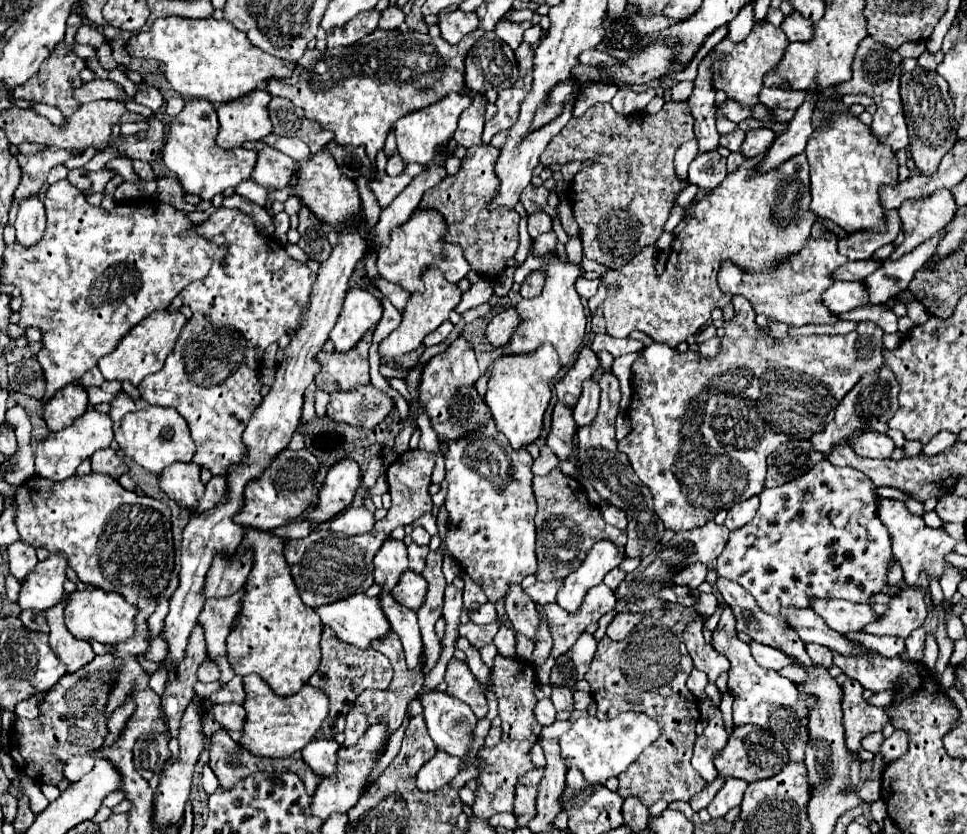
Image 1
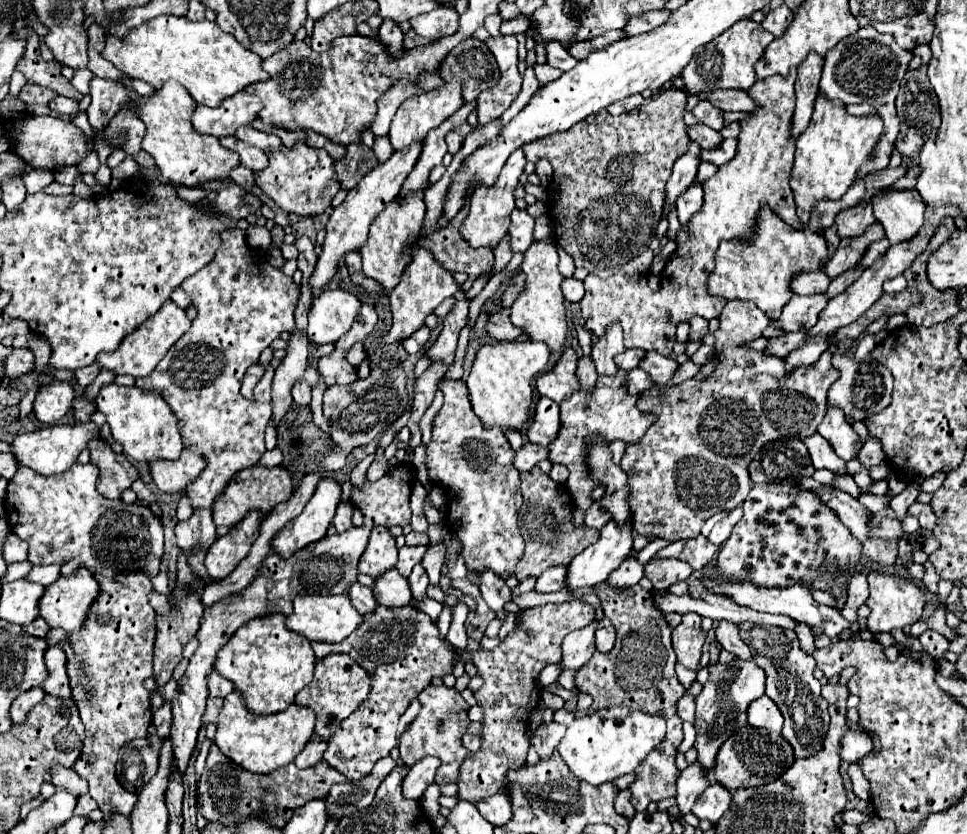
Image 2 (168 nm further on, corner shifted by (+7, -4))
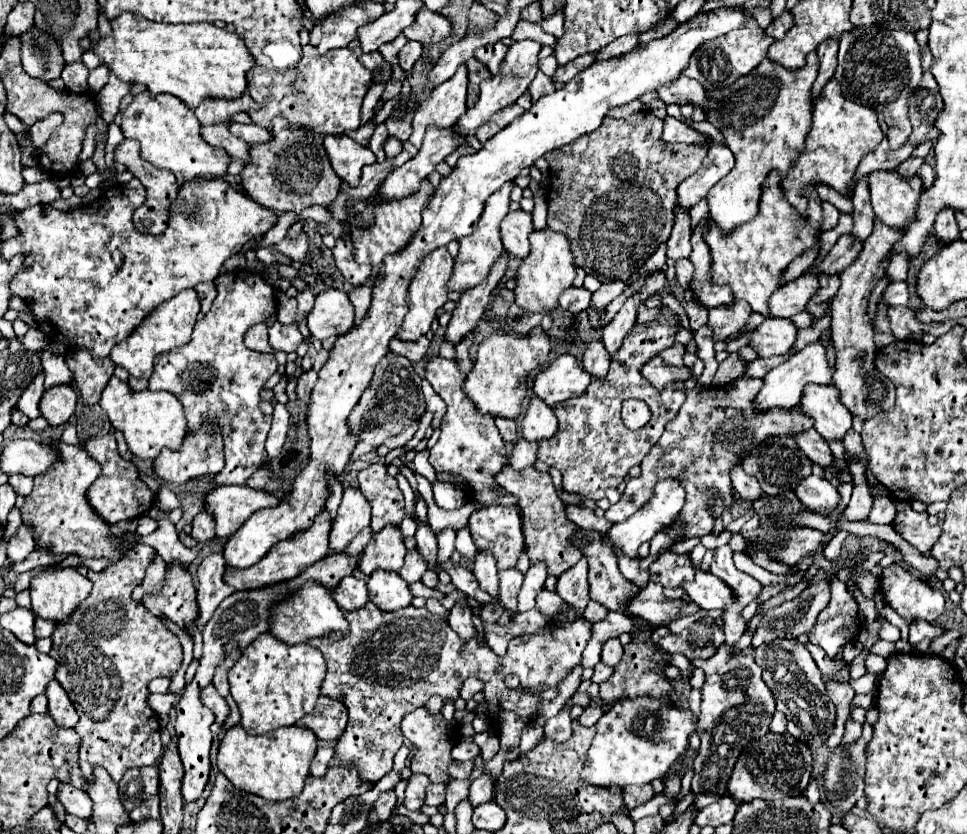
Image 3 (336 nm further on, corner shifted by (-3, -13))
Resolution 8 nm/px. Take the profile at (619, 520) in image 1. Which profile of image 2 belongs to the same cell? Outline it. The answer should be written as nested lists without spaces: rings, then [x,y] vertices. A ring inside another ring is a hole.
[[[592,503],[592,507],[584,513],[584,523],[586,523],[588,527],[592,527],[592,529],[598,529],[598,531],[600,531],[610,519],[612,519],[612,515],[610,515],[608,511],[600,509],[598,503]]]

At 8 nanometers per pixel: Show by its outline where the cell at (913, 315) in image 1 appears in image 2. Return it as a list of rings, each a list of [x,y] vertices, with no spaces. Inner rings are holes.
[[[900,275],[900,277],[894,277],[894,279],[888,279],[884,283],[884,293],[888,295],[898,295],[906,289],[906,279]]]

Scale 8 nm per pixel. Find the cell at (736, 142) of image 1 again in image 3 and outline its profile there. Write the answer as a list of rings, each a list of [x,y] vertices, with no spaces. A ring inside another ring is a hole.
[[[666,116],[664,118],[664,128],[662,128],[662,140],[664,142],[684,142],[684,144],[702,144],[704,148],[706,142],[704,142],[704,136],[700,136],[700,132],[692,130],[688,124],[680,122],[678,118],[672,118],[672,116]]]

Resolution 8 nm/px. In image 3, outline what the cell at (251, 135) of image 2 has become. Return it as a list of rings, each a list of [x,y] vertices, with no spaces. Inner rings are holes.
[[[230,124],[230,132],[234,136],[240,136],[246,144],[262,144],[270,140],[270,132],[256,124]]]

